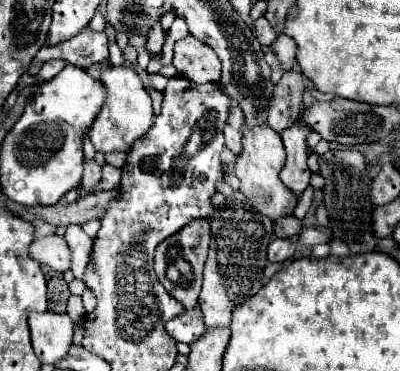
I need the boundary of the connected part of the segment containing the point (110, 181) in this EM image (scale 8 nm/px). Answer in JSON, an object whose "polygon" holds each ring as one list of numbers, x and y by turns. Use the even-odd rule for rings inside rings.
{"polygon":[[109,164,103,166,103,176,101,176,101,184,97,184,95,190,91,192,99,192,99,190,115,190,119,186,121,180,121,168,113,168]]}

